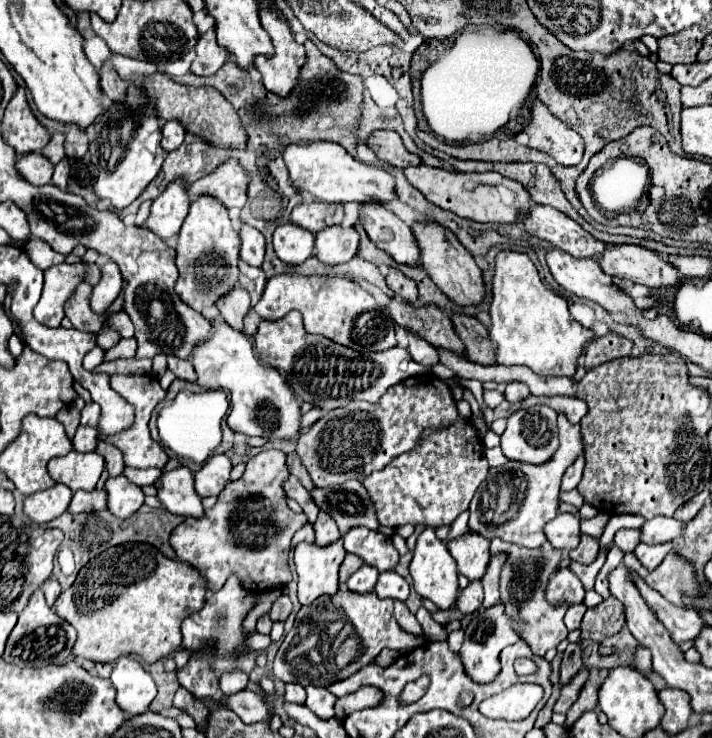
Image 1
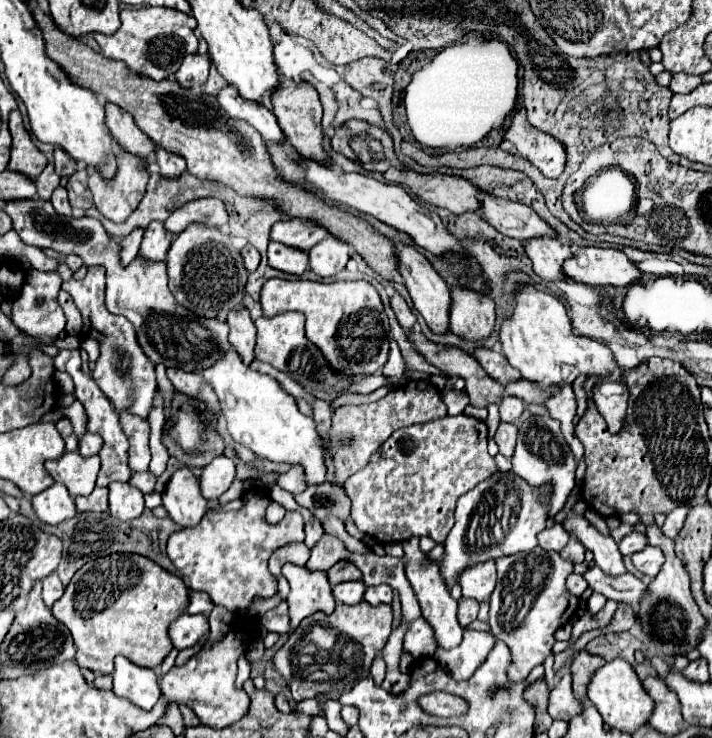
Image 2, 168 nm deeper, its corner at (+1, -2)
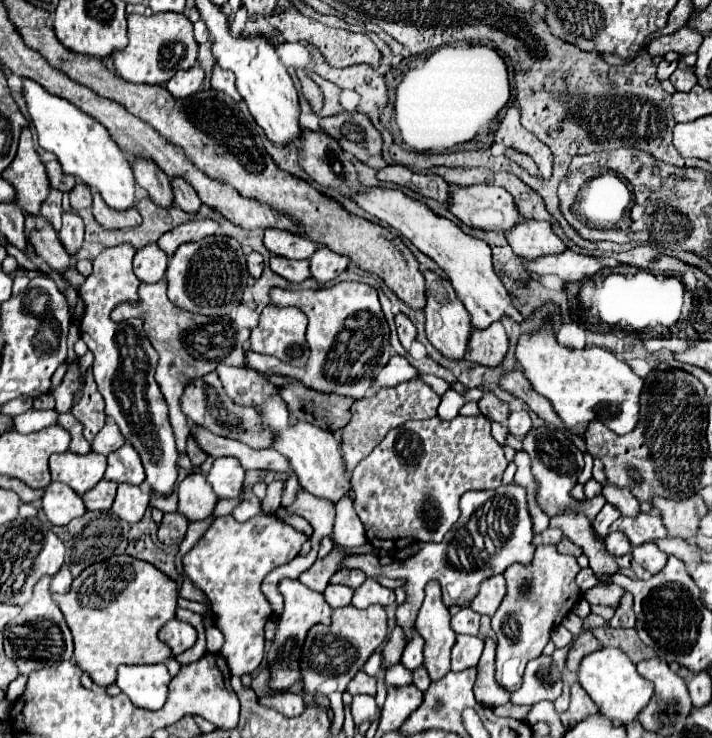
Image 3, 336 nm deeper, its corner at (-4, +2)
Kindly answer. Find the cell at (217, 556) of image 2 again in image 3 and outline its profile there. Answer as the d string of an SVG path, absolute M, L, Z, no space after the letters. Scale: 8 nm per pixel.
M226 516L214 520L194 548L184 554L184 572L204 592L212 608L214 626L224 634L220 656L232 674L250 674L260 666L264 658L264 624L272 614L260 584L276 566L294 560L306 540L302 532L296 532L280 518L254 516L240 524L232 516Z

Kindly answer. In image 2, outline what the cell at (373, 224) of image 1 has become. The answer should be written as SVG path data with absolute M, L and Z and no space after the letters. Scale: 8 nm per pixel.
M409 244L395 246L395 254L397 254L397 268L403 276L405 288L409 290L415 308L423 314L425 322L433 332L445 332L449 328L449 306L451 306L447 282L433 270L429 260L415 250L415 246L409 246Z

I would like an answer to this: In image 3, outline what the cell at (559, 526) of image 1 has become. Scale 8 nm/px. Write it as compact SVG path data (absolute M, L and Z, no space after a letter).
M546 528L544 532L534 534L532 544L534 546L538 546L538 544L558 544L560 538L562 538L562 530L558 530L558 528Z

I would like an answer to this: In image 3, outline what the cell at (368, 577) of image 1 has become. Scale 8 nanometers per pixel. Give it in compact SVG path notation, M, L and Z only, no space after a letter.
M328 584L328 588L324 590L324 598L326 598L328 606L332 606L332 608L342 608L342 606L350 604L352 594L354 594L354 590L348 588L348 586L332 586L332 584Z

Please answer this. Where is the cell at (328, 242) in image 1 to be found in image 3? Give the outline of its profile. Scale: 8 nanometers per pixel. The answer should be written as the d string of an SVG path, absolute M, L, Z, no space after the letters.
M324 246L318 248L314 252L314 256L310 258L310 274L318 284L326 284L330 280L334 280L340 272L346 270L348 266L348 258L342 254L334 254L332 250L326 250Z

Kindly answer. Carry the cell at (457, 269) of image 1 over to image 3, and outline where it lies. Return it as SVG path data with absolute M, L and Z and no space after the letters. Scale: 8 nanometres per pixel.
M494 322L486 330L474 330L470 336L470 352L468 358L474 364L496 368L504 362L508 354L508 336L504 332L502 322Z

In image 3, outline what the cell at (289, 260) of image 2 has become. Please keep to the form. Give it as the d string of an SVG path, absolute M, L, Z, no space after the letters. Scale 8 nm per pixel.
M270 258L270 270L282 278L286 278L288 282L302 282L306 278L310 278L310 268L308 268L308 260L294 260L294 262L286 262L286 258Z

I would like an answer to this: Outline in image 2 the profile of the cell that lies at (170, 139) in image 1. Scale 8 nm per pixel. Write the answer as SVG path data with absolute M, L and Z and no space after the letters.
M157 146L155 150L157 154L157 164L159 164L159 172L165 174L167 178L175 178L179 176L187 166L185 166L185 158L175 154L175 152L167 152L165 148Z

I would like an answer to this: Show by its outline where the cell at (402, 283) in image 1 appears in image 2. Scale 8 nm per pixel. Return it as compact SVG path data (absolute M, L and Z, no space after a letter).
M395 292L395 294L391 296L391 308L395 310L399 324L401 324L405 330L411 330L411 328L415 326L417 316L413 314L413 310L407 306L407 302L403 300L403 296L401 296L399 292Z

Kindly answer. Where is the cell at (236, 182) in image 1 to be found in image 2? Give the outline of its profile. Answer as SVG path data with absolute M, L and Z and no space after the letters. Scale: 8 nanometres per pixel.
M197 198L181 208L177 208L167 220L165 228L173 234L185 230L189 222L205 222L209 226L223 226L229 222L229 212L225 208L225 202L219 198Z

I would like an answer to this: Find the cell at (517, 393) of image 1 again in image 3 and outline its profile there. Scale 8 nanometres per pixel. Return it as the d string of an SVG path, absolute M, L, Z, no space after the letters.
M520 410L520 412L512 412L510 418L508 418L508 430L512 436L516 438L524 438L532 428L532 422L530 422L530 416L526 410Z

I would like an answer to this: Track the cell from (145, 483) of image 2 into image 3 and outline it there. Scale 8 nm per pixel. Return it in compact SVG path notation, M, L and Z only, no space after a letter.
M172 492L170 496L156 496L156 494L152 494L150 506L162 510L164 514L166 512L174 512L176 510L176 492Z

